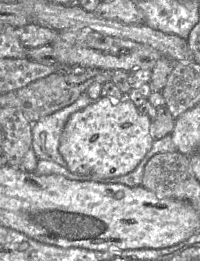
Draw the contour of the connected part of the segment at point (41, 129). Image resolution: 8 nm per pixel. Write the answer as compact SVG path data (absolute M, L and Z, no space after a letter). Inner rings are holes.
M83 94L73 104L32 124L32 149L38 159L49 160L66 166L59 152L63 129L73 113L83 110L93 102L86 94Z

